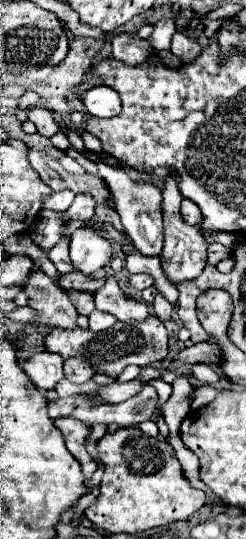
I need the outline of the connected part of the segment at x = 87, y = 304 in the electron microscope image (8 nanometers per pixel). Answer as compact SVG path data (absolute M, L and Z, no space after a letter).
M68 290L68 296L72 300L72 304L76 306L78 314L88 316L94 310L94 298L92 292L80 292L80 290Z

